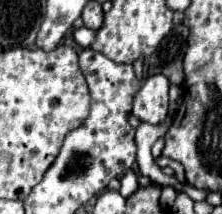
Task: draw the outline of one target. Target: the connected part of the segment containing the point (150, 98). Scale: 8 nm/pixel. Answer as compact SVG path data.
M155 74L143 82L133 100L133 114L141 122L159 124L167 118L169 104L169 80L163 74Z

